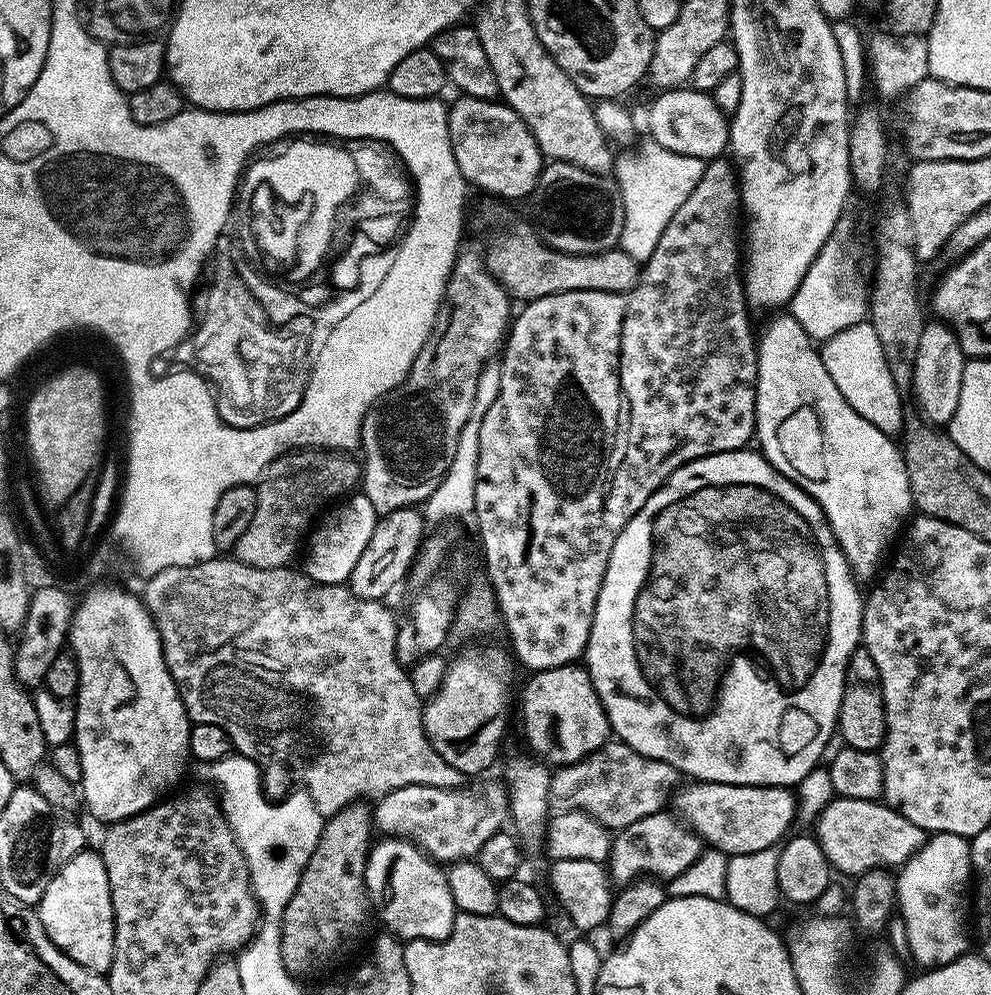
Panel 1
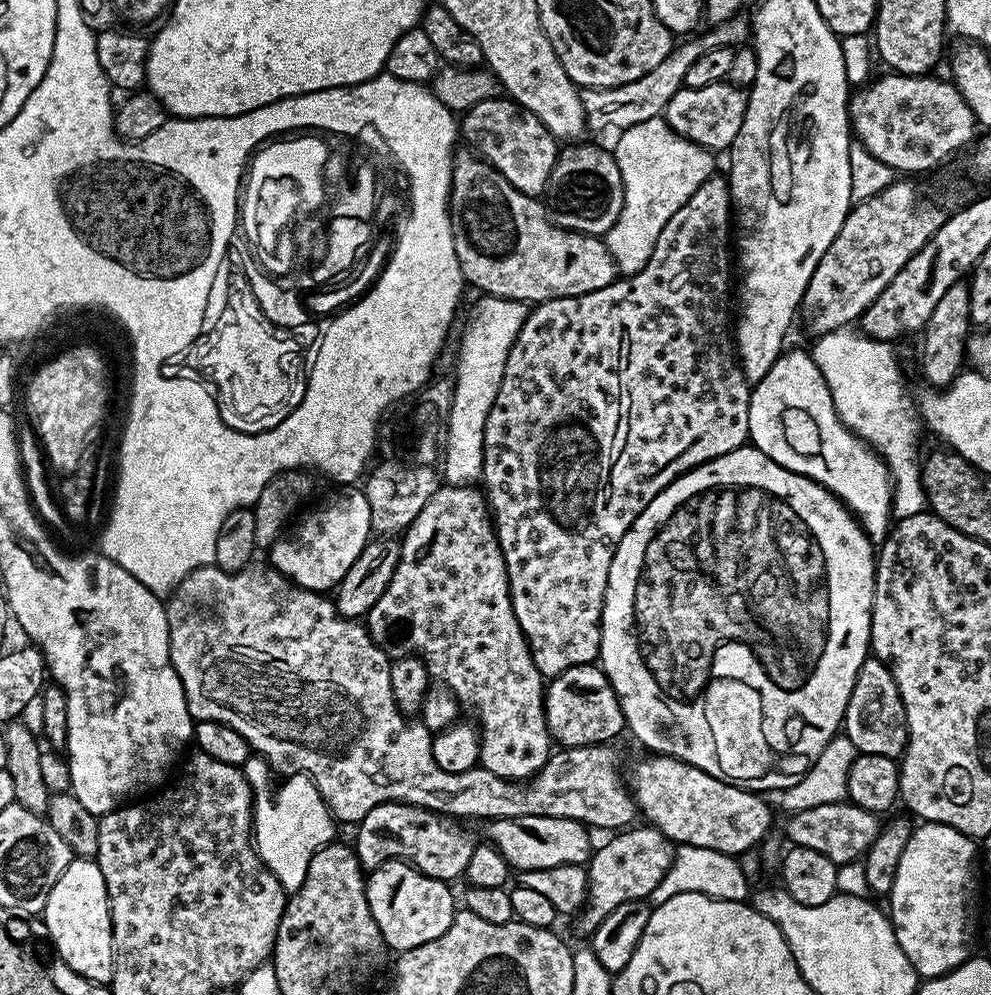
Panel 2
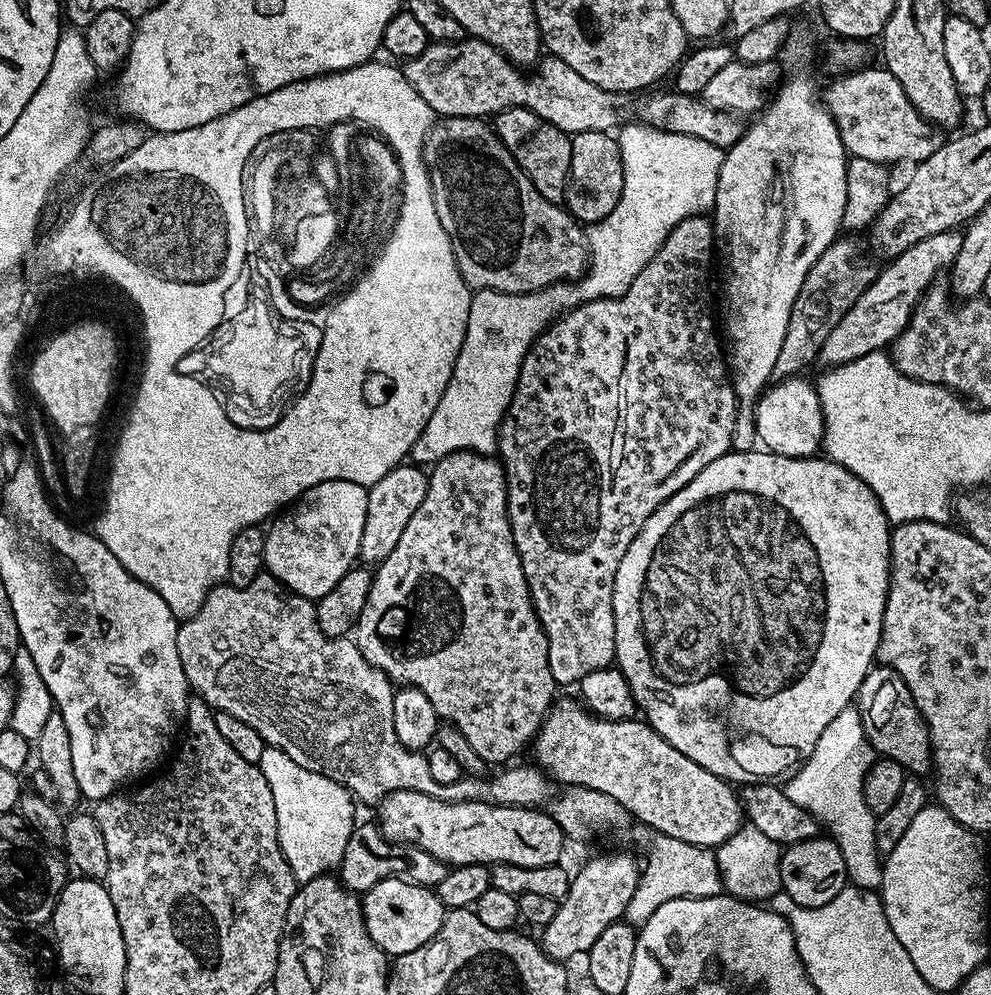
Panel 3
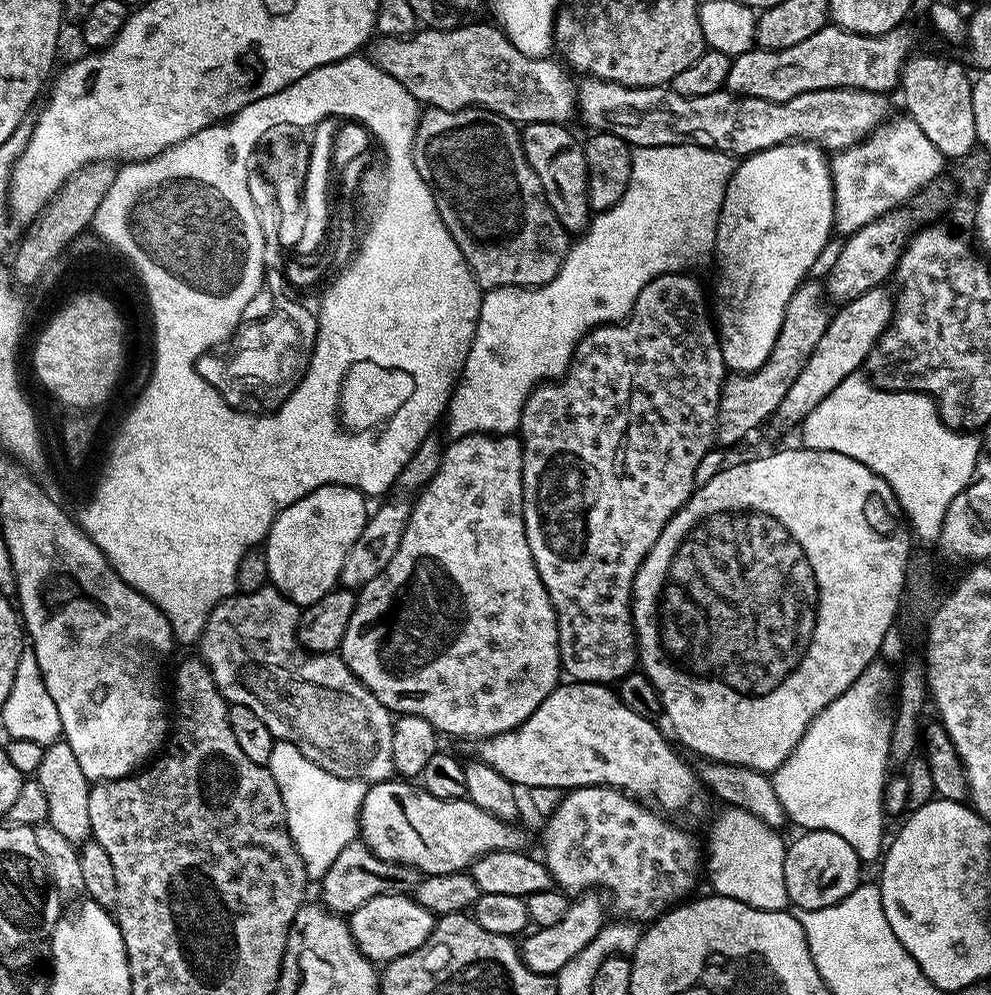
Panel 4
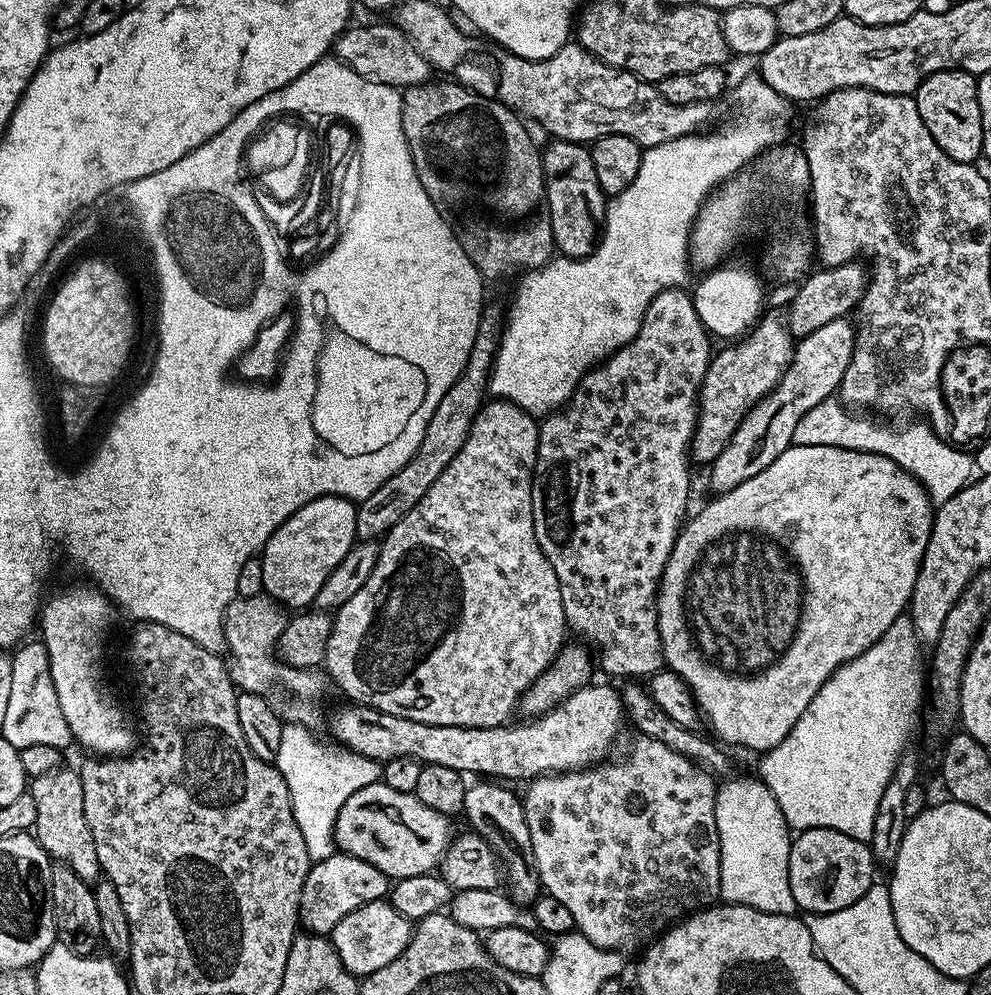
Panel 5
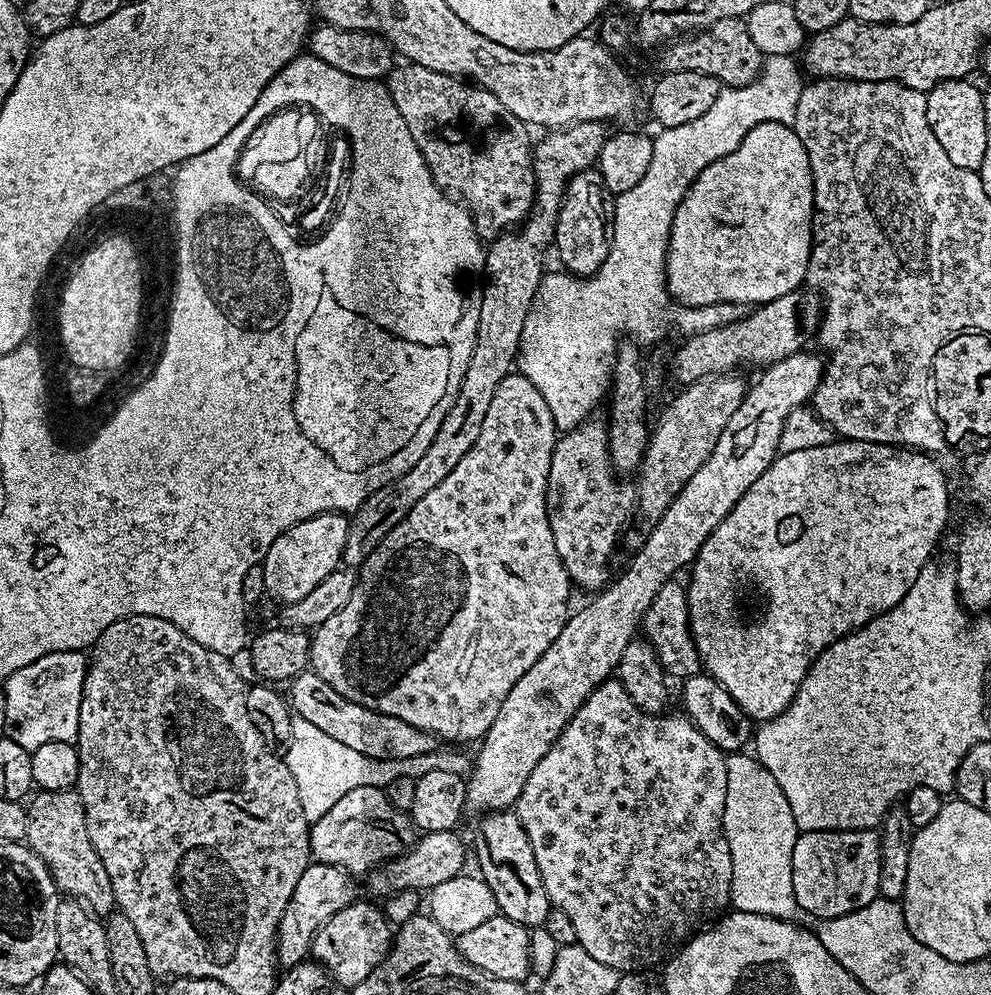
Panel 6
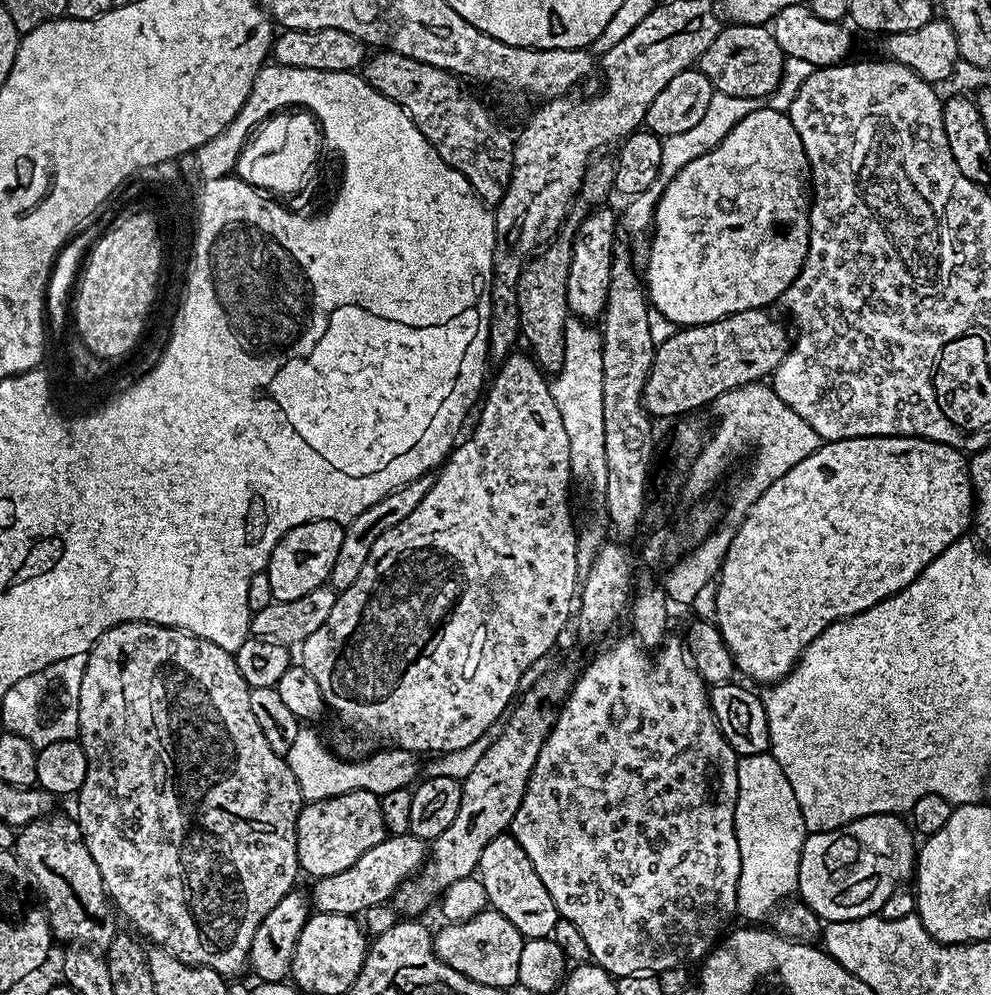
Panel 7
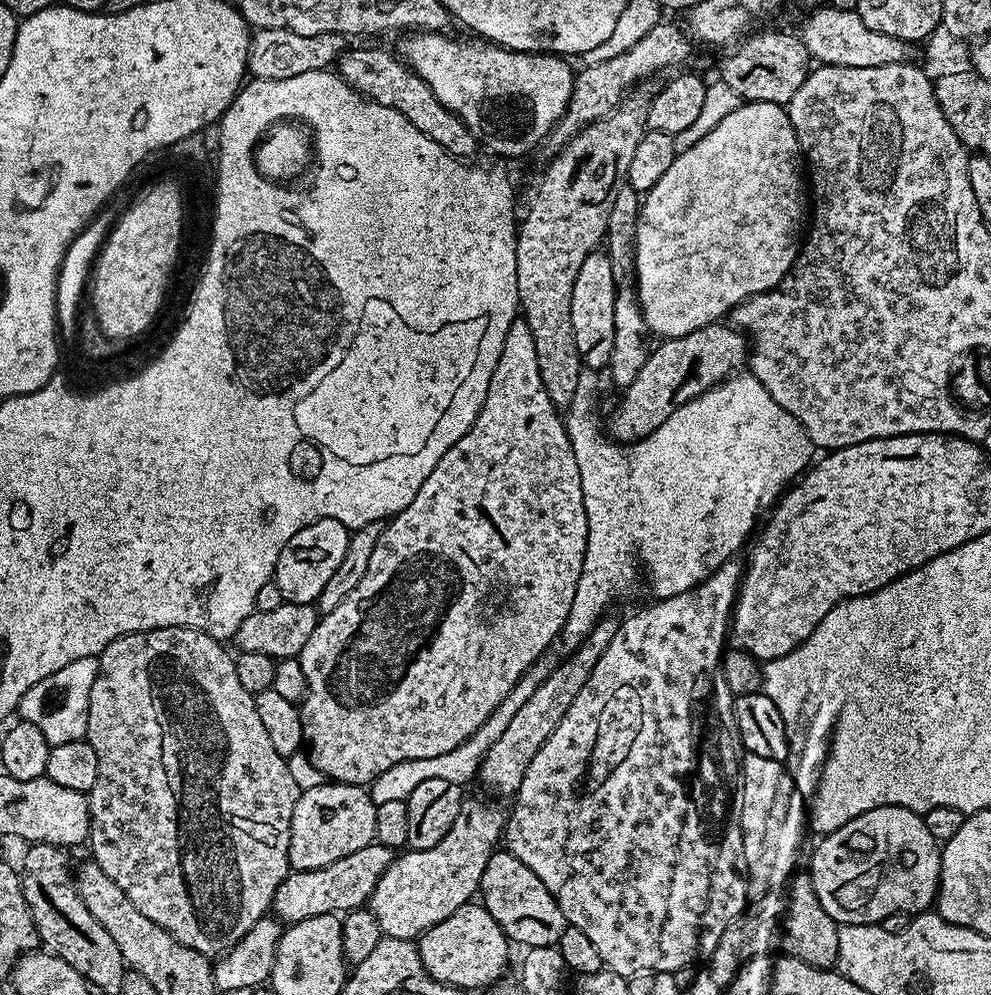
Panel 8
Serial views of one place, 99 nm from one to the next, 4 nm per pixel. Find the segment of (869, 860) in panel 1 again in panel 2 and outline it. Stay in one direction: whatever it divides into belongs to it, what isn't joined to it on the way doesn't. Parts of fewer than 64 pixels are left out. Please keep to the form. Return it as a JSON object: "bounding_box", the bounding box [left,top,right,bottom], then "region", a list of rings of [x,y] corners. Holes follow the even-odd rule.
{"bounding_box":[784,802,882,866],"region":[[[851,802],[810,806],[801,812],[791,813],[787,819],[788,825],[784,832],[788,835],[789,845],[818,850],[818,854],[826,854],[826,858],[830,858],[830,862],[838,866],[860,860],[882,827],[881,817],[877,813],[867,812]]]}

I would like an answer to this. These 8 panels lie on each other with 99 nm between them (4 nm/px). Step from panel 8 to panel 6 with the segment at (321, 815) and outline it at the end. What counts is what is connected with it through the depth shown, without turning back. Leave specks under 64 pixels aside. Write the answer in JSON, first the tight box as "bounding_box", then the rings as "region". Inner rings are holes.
{"bounding_box":[308,786,418,874],"region":[[[374,786],[350,790],[322,818],[311,821],[308,841],[311,859],[317,864],[345,868],[353,874],[367,874],[373,868],[408,851],[418,839],[418,829],[405,809],[395,808],[387,791]]]}

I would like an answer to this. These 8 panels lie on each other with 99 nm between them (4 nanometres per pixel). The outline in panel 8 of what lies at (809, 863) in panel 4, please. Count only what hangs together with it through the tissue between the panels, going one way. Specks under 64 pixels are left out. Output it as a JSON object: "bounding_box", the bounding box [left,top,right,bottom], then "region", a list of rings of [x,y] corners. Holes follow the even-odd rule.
{"bounding_box":[810,806,941,925],"region":[[[878,806],[874,810],[866,810],[866,814],[858,814],[858,818],[846,822],[846,826],[842,826],[838,830],[827,833],[821,840],[824,841],[812,852],[812,869],[810,869],[810,875],[812,877],[812,884],[816,887],[818,902],[822,902],[822,910],[826,910],[826,914],[830,914],[830,918],[834,918],[837,925],[879,924],[880,921],[890,918],[890,914],[898,914],[899,912],[919,914],[929,911],[935,905],[936,893],[940,890],[941,845],[937,843],[934,835],[930,834],[929,830],[927,830],[926,822],[921,813],[912,812],[902,806]]]}

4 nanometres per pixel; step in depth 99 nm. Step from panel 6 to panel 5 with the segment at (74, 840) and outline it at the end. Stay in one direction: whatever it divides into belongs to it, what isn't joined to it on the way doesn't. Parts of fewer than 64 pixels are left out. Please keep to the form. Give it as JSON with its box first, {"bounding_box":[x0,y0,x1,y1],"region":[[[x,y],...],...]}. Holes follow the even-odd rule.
{"bounding_box":[30,766,102,882],"region":[[[61,766],[50,774],[33,776],[30,780],[30,795],[38,809],[34,835],[53,861],[70,866],[78,878],[95,882],[102,873],[98,862],[98,850],[94,850],[94,834],[86,822],[86,810],[82,806],[82,778],[75,767]]]}

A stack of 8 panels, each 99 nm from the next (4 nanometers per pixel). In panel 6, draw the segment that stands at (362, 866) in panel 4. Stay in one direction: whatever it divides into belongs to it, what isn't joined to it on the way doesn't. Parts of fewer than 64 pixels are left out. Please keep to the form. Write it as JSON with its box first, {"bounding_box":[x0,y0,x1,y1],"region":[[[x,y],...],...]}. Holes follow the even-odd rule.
{"bounding_box":[276,862,357,970],"region":[[[309,862],[306,870],[302,870],[302,878],[298,878],[298,886],[280,919],[276,962],[281,969],[287,970],[305,963],[312,951],[314,934],[318,934],[321,926],[330,922],[338,910],[354,903],[357,899],[356,884],[352,880],[355,880],[353,873],[329,864]]]}

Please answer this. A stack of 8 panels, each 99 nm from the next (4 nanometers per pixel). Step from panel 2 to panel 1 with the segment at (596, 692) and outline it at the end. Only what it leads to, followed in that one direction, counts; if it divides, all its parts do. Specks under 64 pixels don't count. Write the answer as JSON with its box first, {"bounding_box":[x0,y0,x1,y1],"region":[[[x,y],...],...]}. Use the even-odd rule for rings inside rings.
{"bounding_box":[518,663,610,766],"region":[[[579,663],[567,664],[566,666],[558,666],[550,670],[542,670],[541,672],[533,672],[527,677],[529,680],[525,682],[524,689],[519,689],[518,698],[520,694],[520,728],[524,731],[524,740],[528,743],[527,751],[531,753],[535,759],[549,765],[549,766],[563,766],[565,764],[573,764],[582,758],[586,758],[594,750],[598,750],[603,744],[609,743],[610,729],[608,727],[608,715],[602,706],[602,702],[598,698],[598,694],[594,690],[594,682],[590,678],[587,668],[581,666]]]}

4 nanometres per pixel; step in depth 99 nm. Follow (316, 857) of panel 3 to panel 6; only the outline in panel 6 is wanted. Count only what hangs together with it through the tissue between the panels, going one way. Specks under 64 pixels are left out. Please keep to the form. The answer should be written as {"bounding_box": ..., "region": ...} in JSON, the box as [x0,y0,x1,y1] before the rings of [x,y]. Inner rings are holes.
{"bounding_box":[286,715,474,822],"region":[[[293,715],[292,718],[292,741],[286,746],[286,759],[290,774],[294,774],[294,782],[298,786],[298,802],[302,802],[302,814],[306,814],[310,822],[322,818],[326,810],[334,807],[334,802],[340,801],[358,786],[387,789],[388,784],[399,776],[415,778],[430,774],[430,770],[450,770],[454,774],[467,777],[474,763],[473,757],[464,752],[443,750],[401,760],[366,758],[366,754],[358,754],[358,750],[330,738],[330,734],[318,730],[318,726],[313,726],[311,722],[306,722],[306,718],[298,715]]]}

